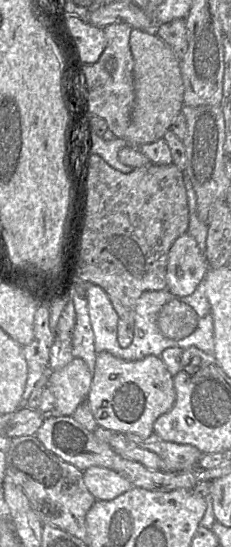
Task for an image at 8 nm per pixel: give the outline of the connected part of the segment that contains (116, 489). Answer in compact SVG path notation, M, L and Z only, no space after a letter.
M91 466L83 471L84 483L96 500L110 501L134 488L133 484L113 469Z

